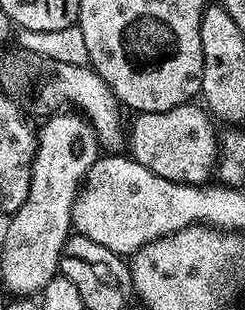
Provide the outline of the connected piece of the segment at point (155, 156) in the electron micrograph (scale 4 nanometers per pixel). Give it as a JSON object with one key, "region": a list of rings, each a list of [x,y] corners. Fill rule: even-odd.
{"region":[[[188,102],[164,112],[140,112],[134,119],[135,125],[129,128],[129,152],[134,160],[145,166],[145,170],[153,170],[153,174],[169,178],[174,184],[203,186],[210,181],[207,179],[213,176],[219,163],[221,140],[217,132],[215,136],[216,125],[212,117],[198,103]]]}

